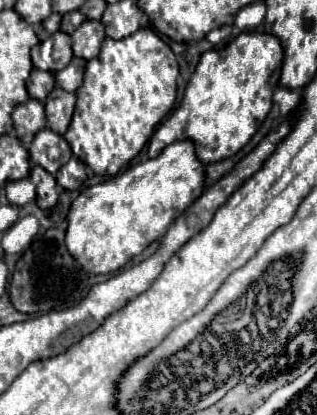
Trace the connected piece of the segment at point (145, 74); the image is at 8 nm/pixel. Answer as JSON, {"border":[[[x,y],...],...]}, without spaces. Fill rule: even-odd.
{"border":[[[138,29],[134,35],[124,37],[120,41],[106,39],[100,55],[90,59],[84,73],[84,83],[76,91],[76,109],[72,123],[64,135],[70,143],[72,153],[86,163],[96,175],[116,175],[122,167],[134,159],[140,149],[152,137],[156,125],[168,115],[176,101],[176,79],[178,79],[178,63],[172,49],[152,31]]]}

